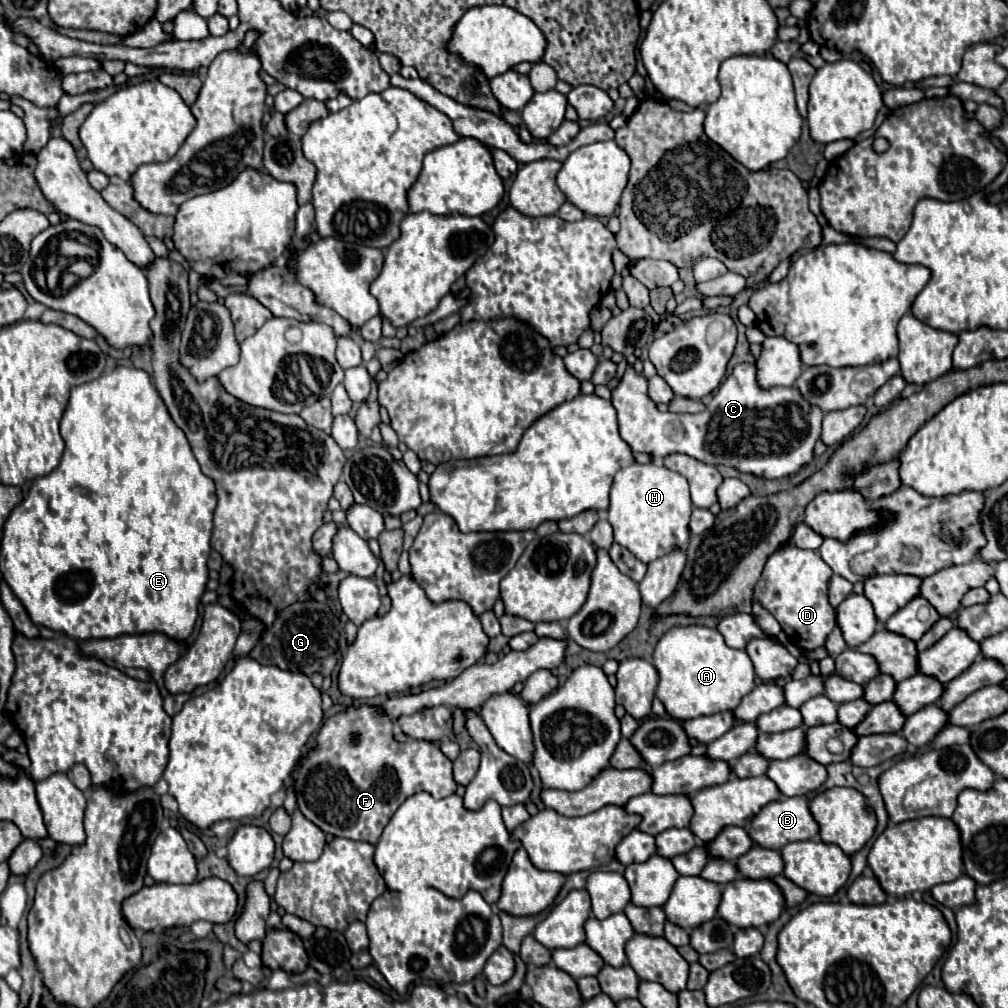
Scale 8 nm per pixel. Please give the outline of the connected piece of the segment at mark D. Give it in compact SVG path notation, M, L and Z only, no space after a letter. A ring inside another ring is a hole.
M784 544L766 562L752 600L766 608L782 626L794 646L802 650L822 648L828 634L836 626L836 610L828 602L828 580L832 570L814 550L800 550L794 544Z

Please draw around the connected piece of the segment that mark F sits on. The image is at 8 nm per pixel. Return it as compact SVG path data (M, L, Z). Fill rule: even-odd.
M352 706L342 714L334 714L324 722L316 744L318 748L304 756L294 772L294 790L302 814L336 838L376 844L384 826L408 796L428 792L440 800L456 790L452 762L442 750L420 740L396 742L392 720L382 714L380 706ZM352 728L358 728L360 734L358 746L350 746Z

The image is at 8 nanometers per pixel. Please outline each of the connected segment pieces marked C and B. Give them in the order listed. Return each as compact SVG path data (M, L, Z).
M738 364L730 376L720 384L718 392L712 396L706 410L698 414L670 414L654 410L654 402L646 394L648 382L644 376L638 376L634 368L628 366L624 376L620 378L618 388L612 390L612 406L618 412L618 426L622 440L636 452L646 452L654 458L654 462L662 460L668 454L688 454L706 464L724 464L732 466L740 472L750 472L762 478L784 478L796 474L802 466L806 466L814 458L814 444L820 438L822 430L822 410L804 402L794 388L776 386L772 390L760 390L756 386L756 366L754 364Z
M794 796L794 798L782 798L782 800L774 800L768 806L764 806L760 810L760 814L746 826L748 834L752 836L752 840L764 848L772 848L772 850L780 850L784 848L788 842L800 842L800 840L812 840L818 836L820 826L816 822L816 818L810 812L810 806L806 802L806 798L802 796Z

